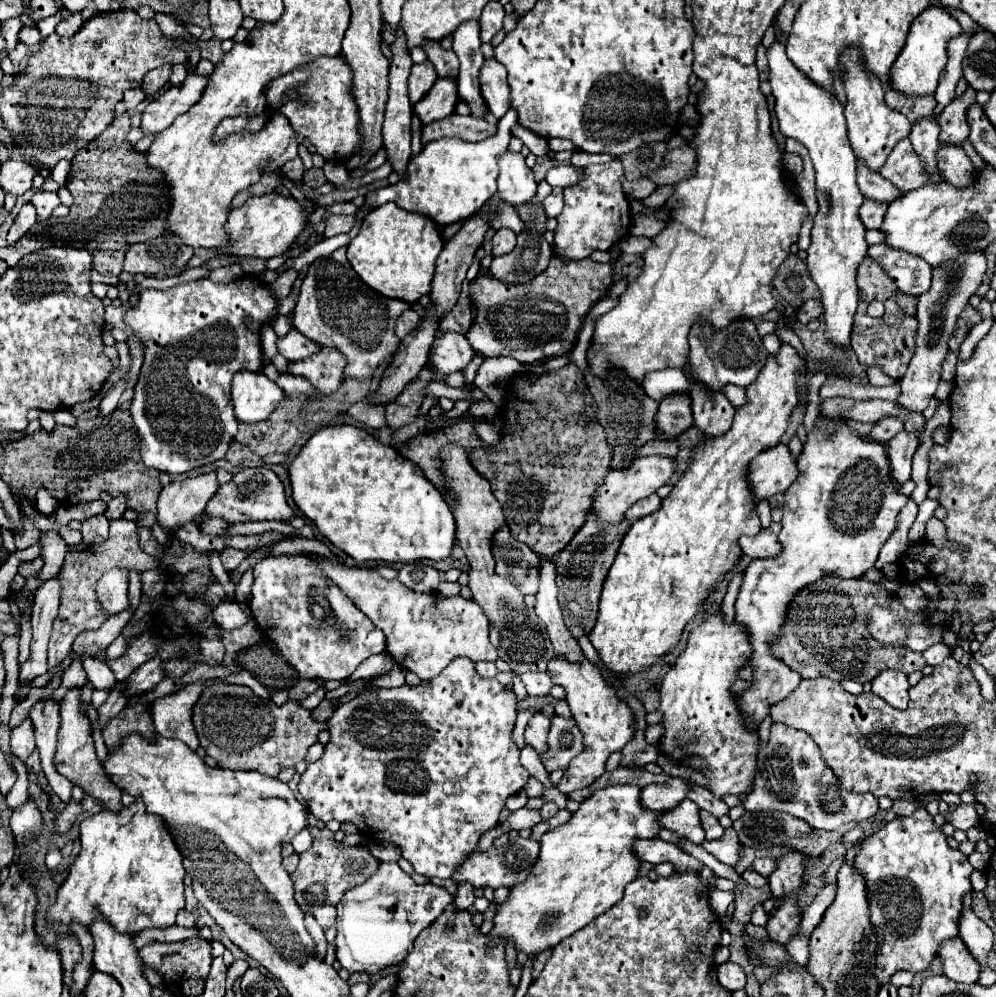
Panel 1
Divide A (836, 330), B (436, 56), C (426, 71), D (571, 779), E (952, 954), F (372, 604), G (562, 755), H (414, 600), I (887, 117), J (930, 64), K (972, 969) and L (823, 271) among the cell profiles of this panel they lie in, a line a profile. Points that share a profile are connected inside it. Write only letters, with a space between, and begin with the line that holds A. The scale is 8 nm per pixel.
A L
B
C
D
E K
F H
G
I
J

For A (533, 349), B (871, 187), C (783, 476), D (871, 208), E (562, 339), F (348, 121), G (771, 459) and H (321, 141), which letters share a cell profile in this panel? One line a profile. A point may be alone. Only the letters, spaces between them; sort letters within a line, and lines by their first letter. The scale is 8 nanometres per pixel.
A E
B
C G
D
F H

